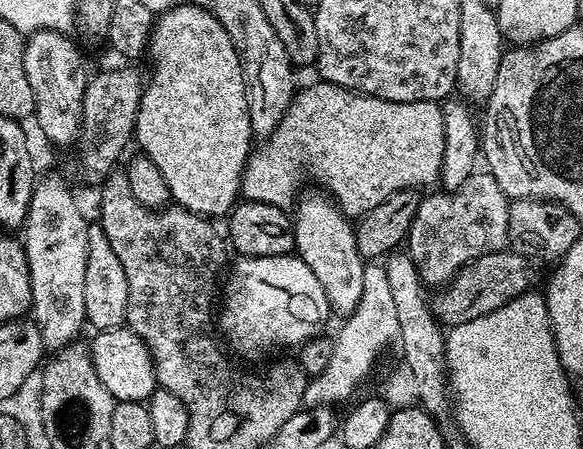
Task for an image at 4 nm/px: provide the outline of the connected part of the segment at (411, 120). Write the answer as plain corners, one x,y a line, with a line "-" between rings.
319,79
316,82
296,92
277,131
252,148
243,169
241,186
246,200
290,210
300,196
299,188
307,177
312,177
317,184
324,185
319,187
326,190
330,200
347,218
358,219
373,211
377,203
385,203
398,189
419,189
438,182
441,159
445,155
445,123
442,108
436,102
397,103
335,85
332,81

